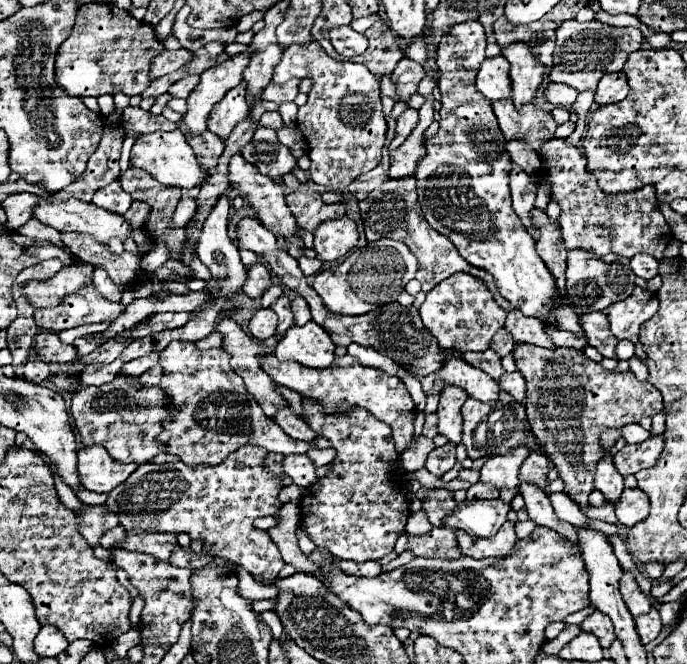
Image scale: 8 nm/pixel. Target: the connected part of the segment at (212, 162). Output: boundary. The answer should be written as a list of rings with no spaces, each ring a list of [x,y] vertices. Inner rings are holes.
[[[183,130],[183,134],[187,136],[187,142],[191,144],[191,148],[195,150],[199,162],[203,162],[203,166],[207,166],[207,170],[215,168],[217,162],[219,162],[219,156],[223,154],[223,148],[225,148],[223,140],[215,134],[211,134],[209,130],[199,134],[199,138],[191,138],[187,134],[187,130]]]

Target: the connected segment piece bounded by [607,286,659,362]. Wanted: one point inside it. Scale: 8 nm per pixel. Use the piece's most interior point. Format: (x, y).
(625, 316)

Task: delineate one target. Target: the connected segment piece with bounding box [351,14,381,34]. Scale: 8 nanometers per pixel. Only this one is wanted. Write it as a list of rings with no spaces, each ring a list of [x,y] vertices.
[[[371,14],[371,16],[365,16],[365,18],[357,18],[357,20],[353,20],[353,22],[351,22],[351,28],[363,34],[371,24],[375,24],[375,22],[379,22],[379,20],[381,20],[379,14]]]

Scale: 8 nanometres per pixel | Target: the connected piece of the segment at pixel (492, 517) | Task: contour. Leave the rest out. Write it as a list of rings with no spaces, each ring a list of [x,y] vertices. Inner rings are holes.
[[[475,500],[467,504],[459,504],[455,514],[447,516],[445,526],[465,530],[467,534],[489,538],[493,536],[503,522],[507,520],[509,504],[501,500]]]

